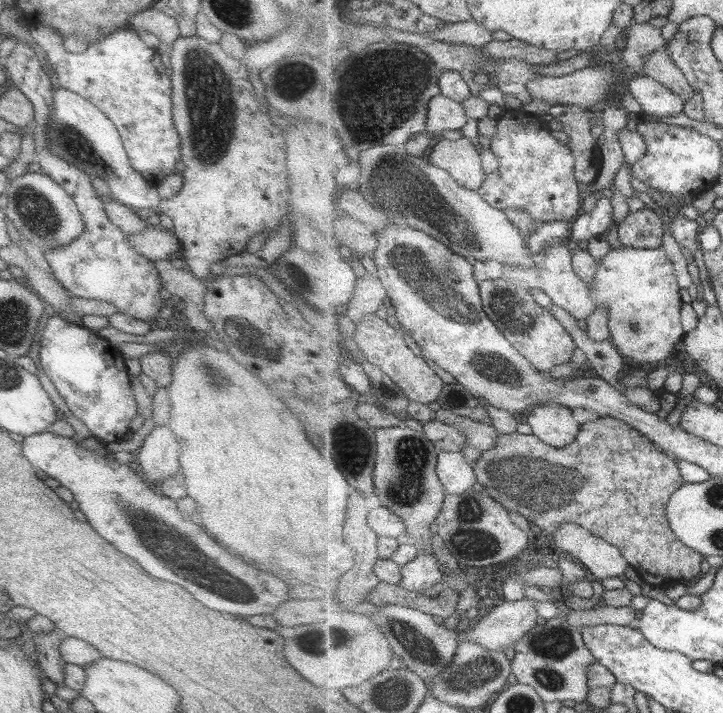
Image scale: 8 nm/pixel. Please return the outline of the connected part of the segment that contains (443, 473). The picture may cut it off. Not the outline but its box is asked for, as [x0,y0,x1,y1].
[437,452,478,494]

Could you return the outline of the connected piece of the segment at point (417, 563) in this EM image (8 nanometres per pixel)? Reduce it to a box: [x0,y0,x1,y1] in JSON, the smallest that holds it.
[400,550,444,591]

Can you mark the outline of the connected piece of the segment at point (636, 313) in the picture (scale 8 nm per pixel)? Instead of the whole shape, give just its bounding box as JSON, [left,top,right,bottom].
[589,246,686,363]

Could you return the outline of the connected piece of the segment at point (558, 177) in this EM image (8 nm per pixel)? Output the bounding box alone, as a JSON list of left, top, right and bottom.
[478,110,581,223]

